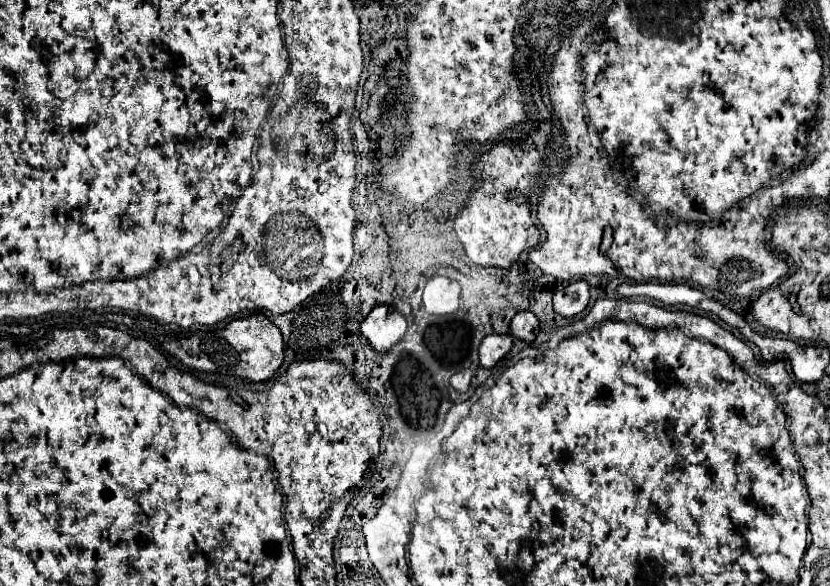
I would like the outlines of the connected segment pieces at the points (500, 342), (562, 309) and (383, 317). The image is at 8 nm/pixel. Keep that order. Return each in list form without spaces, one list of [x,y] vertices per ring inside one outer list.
[[[492,334],[486,336],[480,344],[480,366],[492,368],[498,360],[502,360],[508,350],[512,348],[512,336],[510,334]]]
[[[584,280],[572,282],[554,294],[554,312],[560,316],[578,316],[584,312],[590,300],[590,288]]]
[[[376,304],[360,324],[362,336],[378,352],[390,350],[406,334],[406,318],[390,304]]]

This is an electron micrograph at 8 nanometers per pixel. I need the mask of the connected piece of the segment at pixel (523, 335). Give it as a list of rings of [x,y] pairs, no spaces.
[[[518,312],[512,318],[510,332],[512,332],[512,336],[516,336],[524,342],[532,342],[538,334],[538,318],[532,312]]]

